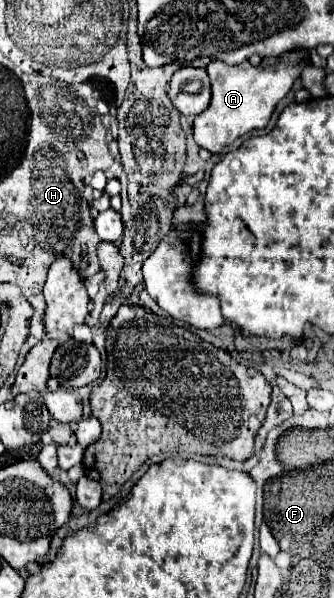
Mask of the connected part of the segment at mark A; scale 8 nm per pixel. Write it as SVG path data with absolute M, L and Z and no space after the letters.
M293 50L271 60L261 60L259 66L251 66L249 62L237 64L237 66L229 66L219 60L211 62L207 66L207 74L211 80L213 98L207 110L195 118L195 124L193 124L195 142L201 148L209 150L211 154L219 154L223 152L225 146L233 144L239 136L255 128L259 130L265 128L269 124L269 118L277 102L291 90L301 70L309 64L311 64L311 56L307 50Z

